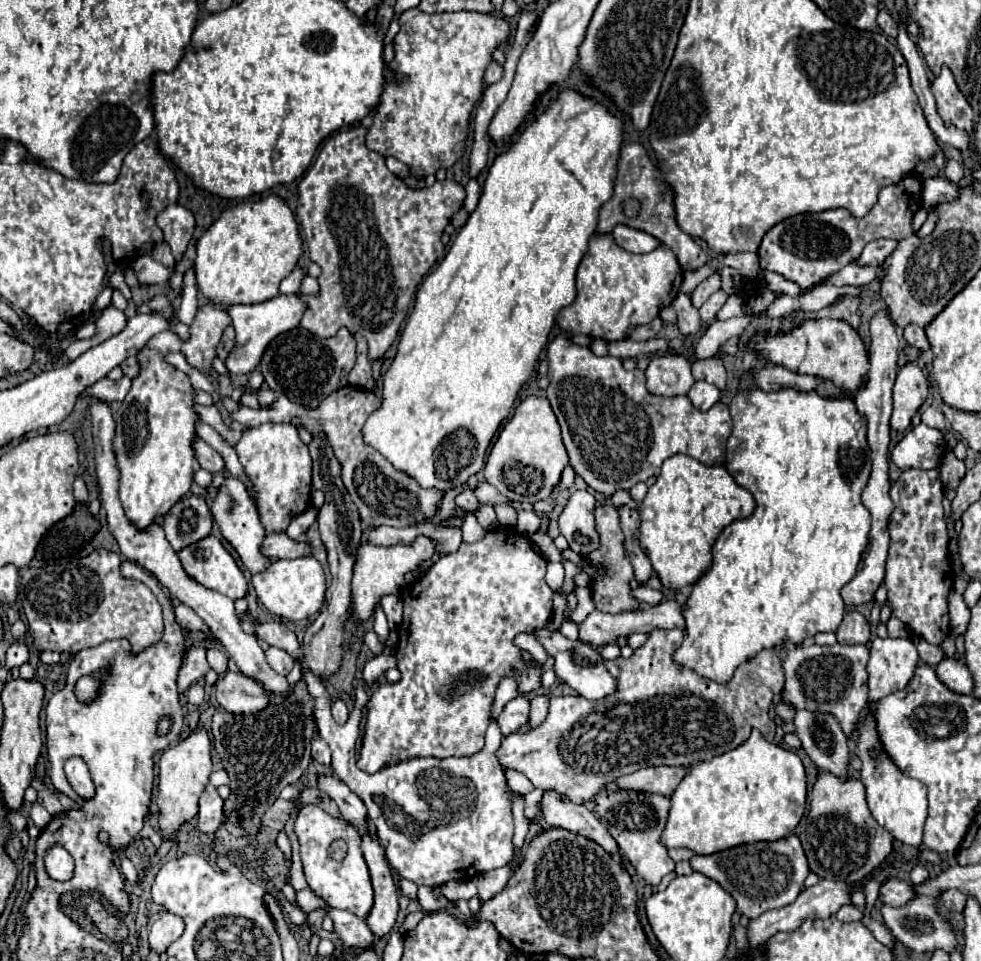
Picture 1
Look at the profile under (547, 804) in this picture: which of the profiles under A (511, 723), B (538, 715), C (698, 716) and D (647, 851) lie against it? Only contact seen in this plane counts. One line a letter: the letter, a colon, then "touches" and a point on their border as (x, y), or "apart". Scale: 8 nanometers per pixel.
A: apart
B: apart
C: touches (565, 795)
D: touches (611, 835)

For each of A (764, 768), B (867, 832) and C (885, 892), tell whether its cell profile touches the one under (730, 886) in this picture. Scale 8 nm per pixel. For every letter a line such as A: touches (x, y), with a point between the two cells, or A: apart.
A: touches (745, 843)
B: touches (803, 850)
C: apart

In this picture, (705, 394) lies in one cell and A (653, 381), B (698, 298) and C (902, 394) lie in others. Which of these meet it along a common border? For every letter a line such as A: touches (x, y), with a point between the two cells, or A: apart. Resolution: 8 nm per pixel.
A: touches (690, 387)
B: apart
C: apart

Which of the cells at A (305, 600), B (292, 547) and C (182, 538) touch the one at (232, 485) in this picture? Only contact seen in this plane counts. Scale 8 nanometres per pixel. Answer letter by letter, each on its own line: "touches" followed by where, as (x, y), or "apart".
A: touches (264, 569)
B: touches (262, 551)
C: touches (210, 511)

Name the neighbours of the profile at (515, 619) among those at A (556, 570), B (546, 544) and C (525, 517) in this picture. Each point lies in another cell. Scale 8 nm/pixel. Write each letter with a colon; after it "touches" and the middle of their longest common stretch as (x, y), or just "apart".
A: touches (545, 578)
B: touches (537, 550)
C: touches (522, 534)

